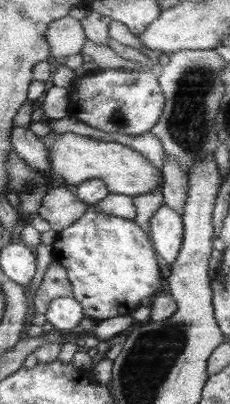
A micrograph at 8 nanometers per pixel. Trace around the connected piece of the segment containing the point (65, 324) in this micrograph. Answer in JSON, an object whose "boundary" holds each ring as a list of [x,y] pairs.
{"boundary":[[[64,296],[51,303],[46,316],[55,329],[66,331],[81,325],[87,314],[79,300],[75,297]]]}

